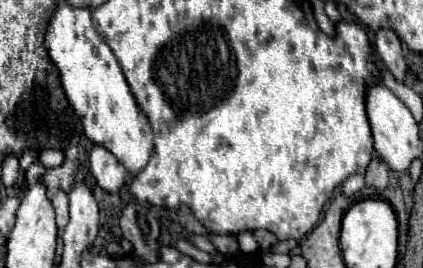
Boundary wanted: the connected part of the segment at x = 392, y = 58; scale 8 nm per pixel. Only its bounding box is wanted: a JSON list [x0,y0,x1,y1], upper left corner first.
[375,28,407,82]

